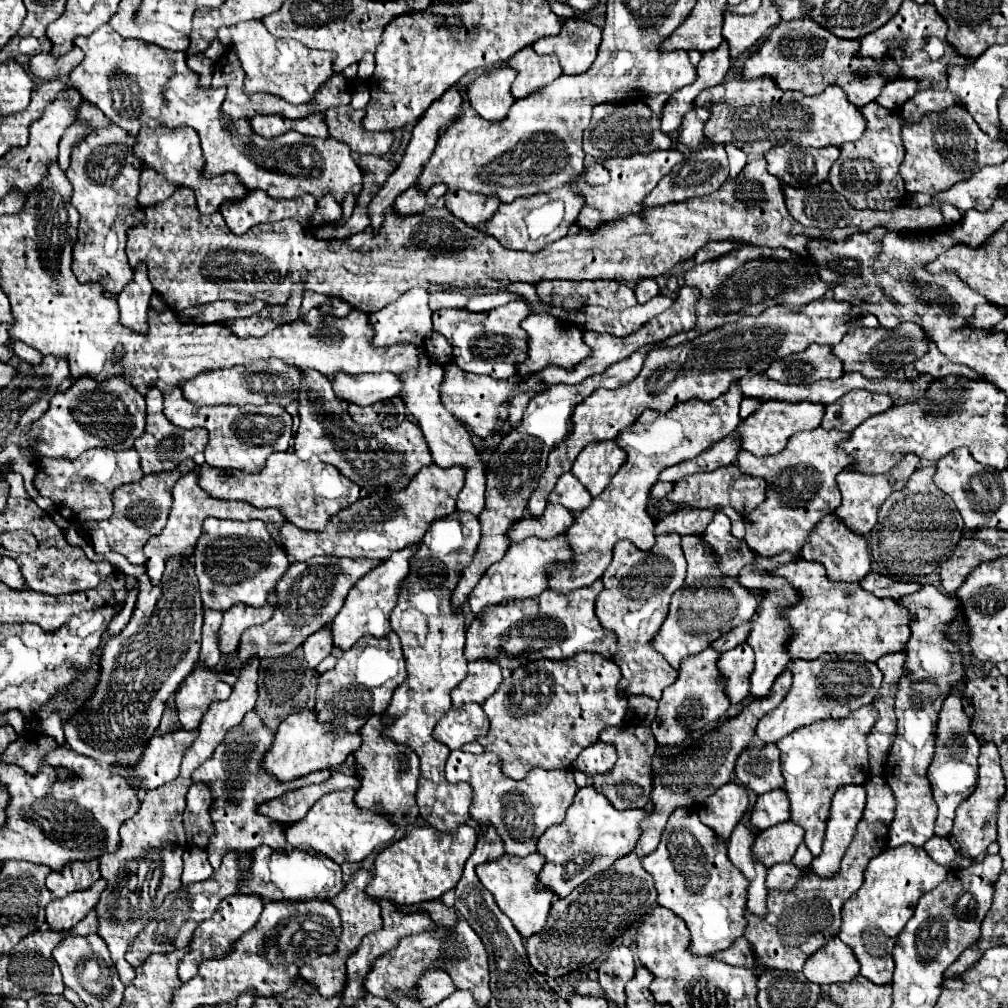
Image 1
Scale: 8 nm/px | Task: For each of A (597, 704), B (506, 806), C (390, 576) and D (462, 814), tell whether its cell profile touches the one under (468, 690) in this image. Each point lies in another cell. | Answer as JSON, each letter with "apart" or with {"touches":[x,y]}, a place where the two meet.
{"A":{"touches":[495,690]},"B":"apart","C":"apart","D":{"touches":[458,683]}}

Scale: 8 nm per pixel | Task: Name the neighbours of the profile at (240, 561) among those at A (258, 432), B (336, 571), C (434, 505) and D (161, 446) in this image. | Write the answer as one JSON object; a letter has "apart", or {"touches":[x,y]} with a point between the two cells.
{"A":"apart","B":{"touches":[282,575]},"C":{"touches":[286,554]},"D":"apart"}

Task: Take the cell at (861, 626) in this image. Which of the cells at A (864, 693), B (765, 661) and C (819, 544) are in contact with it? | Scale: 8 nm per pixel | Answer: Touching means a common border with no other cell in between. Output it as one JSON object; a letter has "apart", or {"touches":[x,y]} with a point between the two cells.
{"A":{"touches":[836,653]},"B":{"touches":[790,605]},"C":{"touches":[826,573]}}

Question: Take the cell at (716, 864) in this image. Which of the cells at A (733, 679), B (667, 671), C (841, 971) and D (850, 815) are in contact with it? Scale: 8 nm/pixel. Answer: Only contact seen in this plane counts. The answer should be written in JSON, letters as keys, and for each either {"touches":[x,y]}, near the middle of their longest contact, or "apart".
{"A":"apart","B":"apart","C":"apart","D":"apart"}

